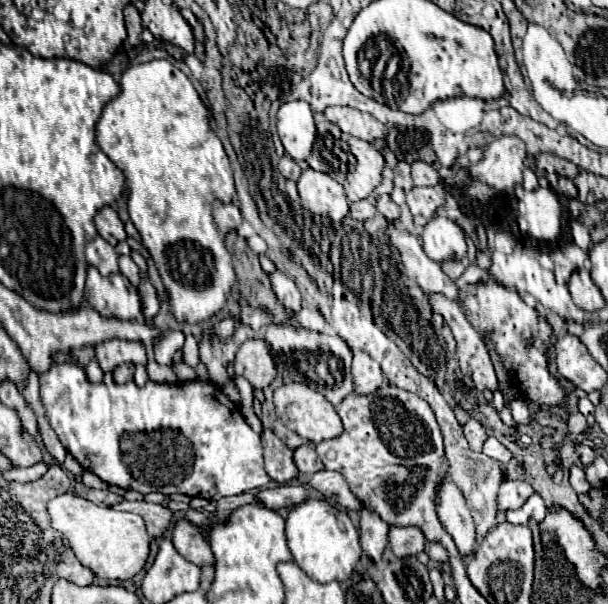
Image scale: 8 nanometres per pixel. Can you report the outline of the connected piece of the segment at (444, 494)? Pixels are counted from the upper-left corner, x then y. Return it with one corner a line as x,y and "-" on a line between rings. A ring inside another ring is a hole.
446,476
438,488
438,516
446,528
446,532
454,538
460,554
464,558
474,556
476,548
476,532
470,510
462,500
456,484

